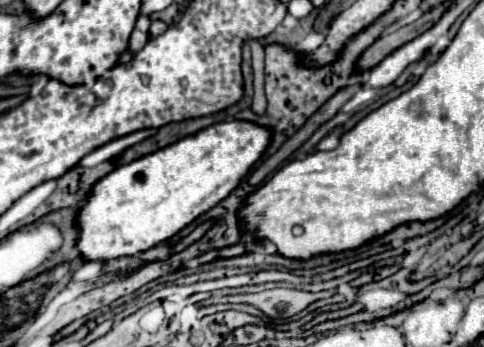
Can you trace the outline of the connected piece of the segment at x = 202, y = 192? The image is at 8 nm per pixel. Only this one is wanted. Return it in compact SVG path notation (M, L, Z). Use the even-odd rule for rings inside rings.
M224 121L210 125L194 135L188 135L150 155L144 155L140 159L116 167L106 177L96 181L86 193L86 199L80 201L80 209L76 211L74 217L74 227L78 229L76 251L82 255L84 263L94 263L94 261L102 263L118 259L122 255L136 255L164 241L170 241L184 227L188 227L200 215L210 211L214 205L218 205L238 187L242 177L266 151L266 143L270 143L270 131L262 131L262 127L248 121L228 121L228 123Z

